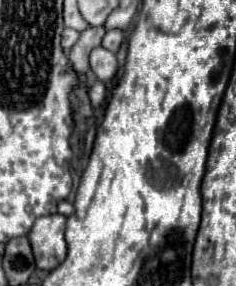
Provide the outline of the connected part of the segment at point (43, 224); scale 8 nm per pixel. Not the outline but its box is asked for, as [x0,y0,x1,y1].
[28,214,66,270]

